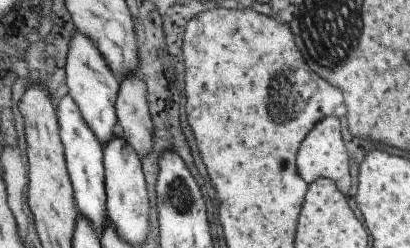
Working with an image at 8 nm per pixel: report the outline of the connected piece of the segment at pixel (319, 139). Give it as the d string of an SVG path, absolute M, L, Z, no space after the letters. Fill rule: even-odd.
M327 116L318 121L309 133L305 134L295 156L295 169L298 176L308 185L316 179L327 178L345 196L350 189L349 154L342 143L340 125L336 117Z

